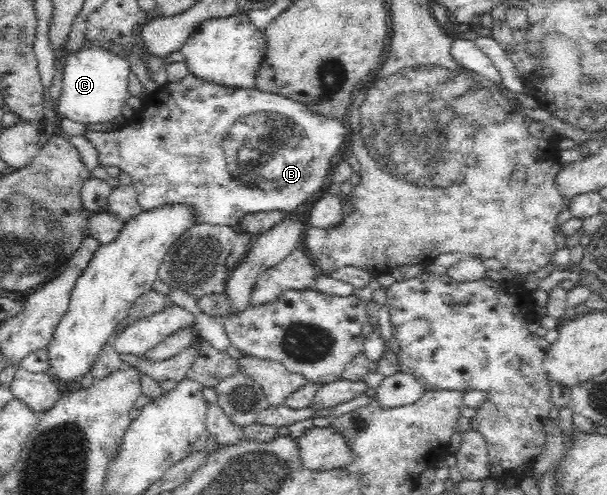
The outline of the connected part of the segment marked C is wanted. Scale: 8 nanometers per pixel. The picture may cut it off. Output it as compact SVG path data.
M81 48L77 53L67 56L63 60L62 92L55 107L59 117L67 117L80 124L105 124L113 121L121 114L121 108L130 97L127 82L130 74L131 60L119 57L103 48Z

